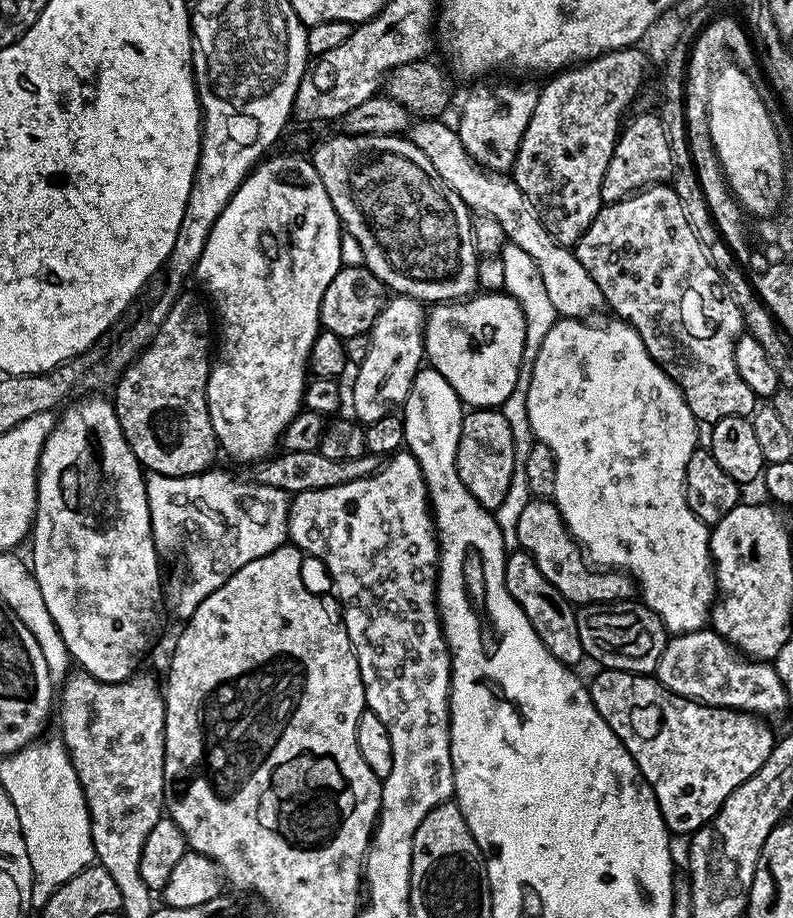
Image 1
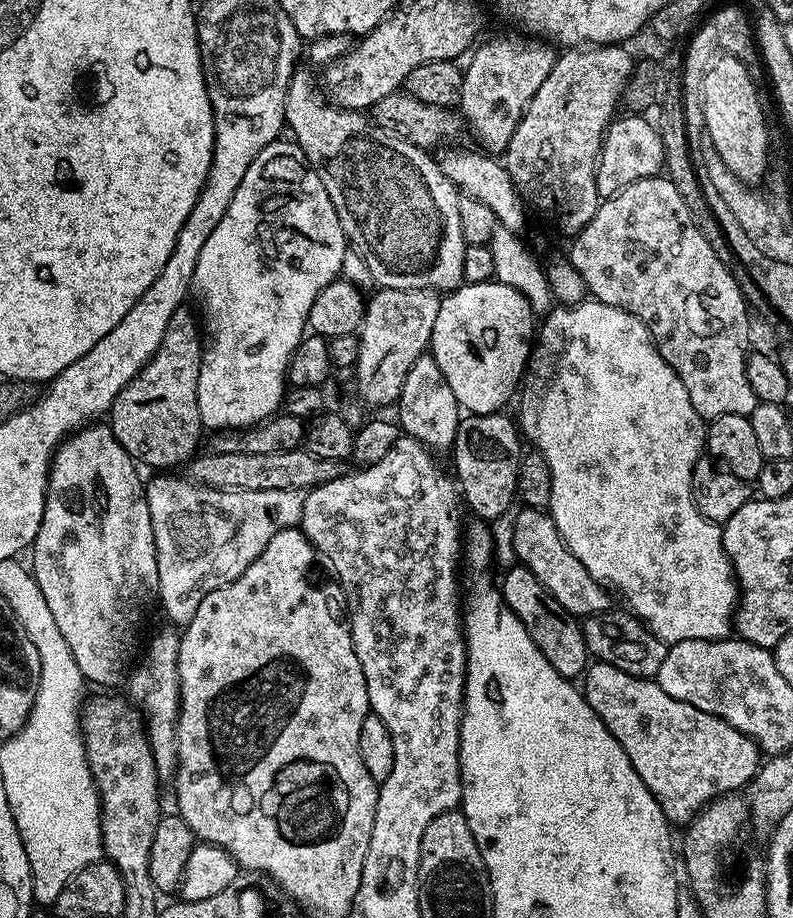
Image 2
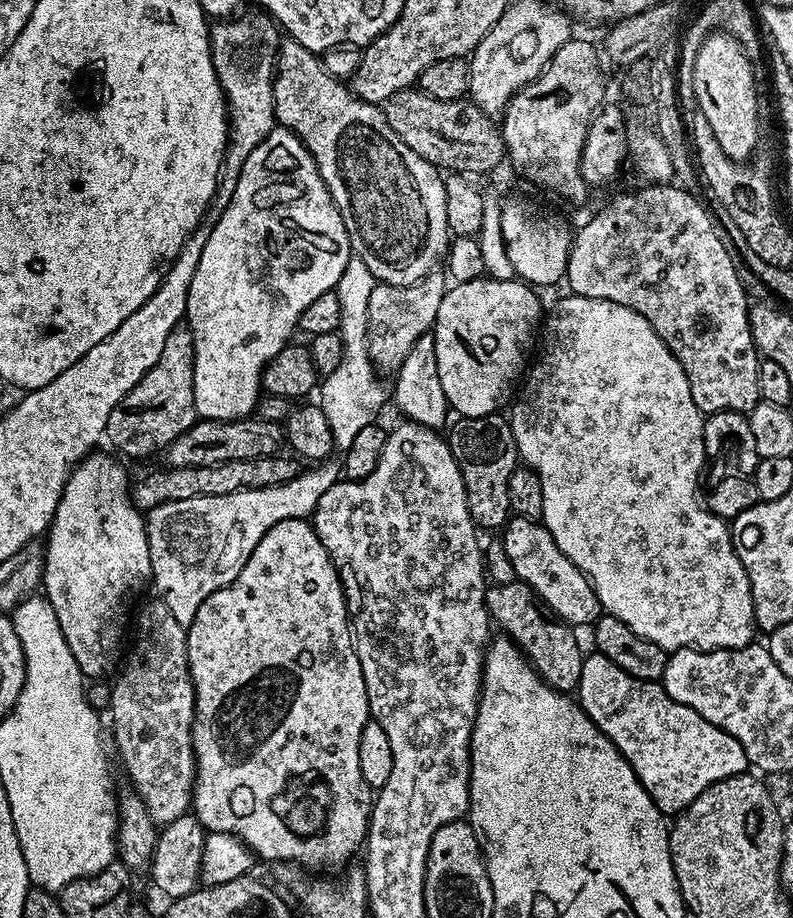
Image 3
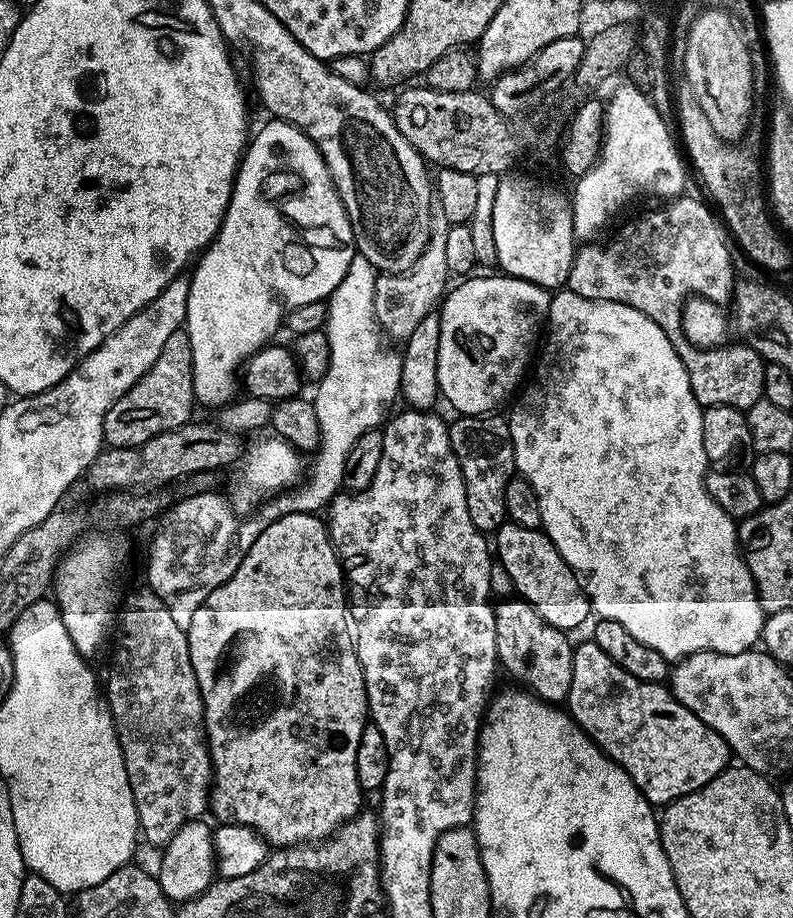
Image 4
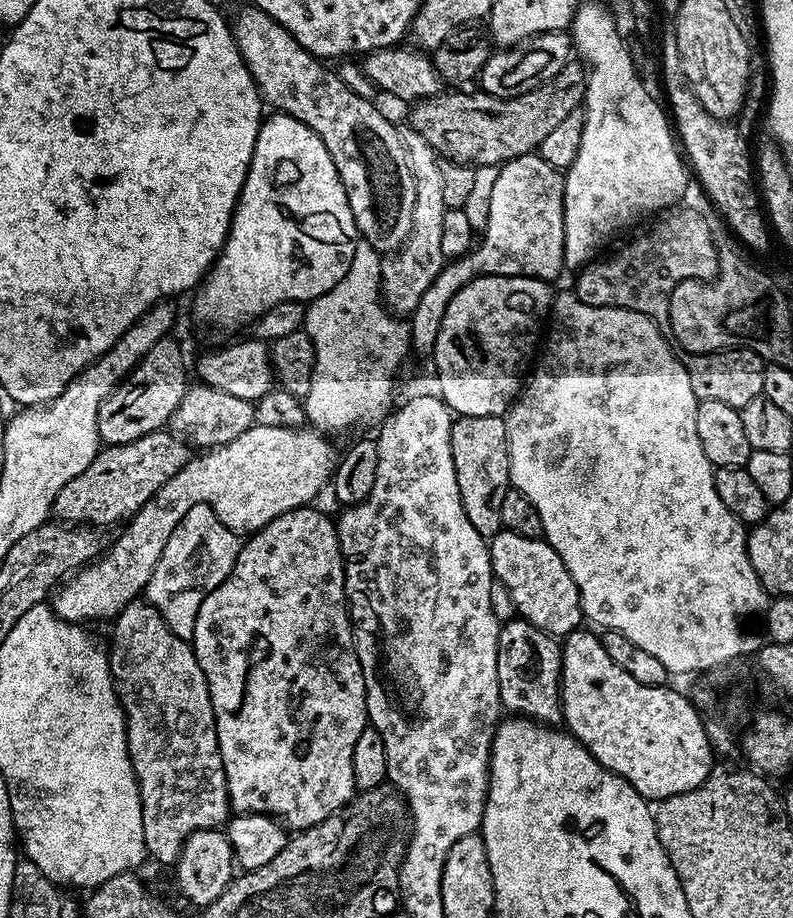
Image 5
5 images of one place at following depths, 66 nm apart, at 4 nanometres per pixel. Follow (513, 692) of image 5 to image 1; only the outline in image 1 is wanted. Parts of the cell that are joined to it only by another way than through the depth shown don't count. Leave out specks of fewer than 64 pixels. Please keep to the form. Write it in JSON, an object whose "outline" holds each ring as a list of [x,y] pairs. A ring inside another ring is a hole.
{"outline":[[[523,550],[509,551],[504,561],[506,574],[506,590],[510,590],[510,598],[522,606],[522,614],[530,618],[530,626],[538,634],[538,638],[565,666],[576,666],[579,660],[585,659],[582,638],[578,638],[578,622],[576,621],[577,609],[565,596],[558,594],[554,582],[538,570],[538,562],[529,552]]]}

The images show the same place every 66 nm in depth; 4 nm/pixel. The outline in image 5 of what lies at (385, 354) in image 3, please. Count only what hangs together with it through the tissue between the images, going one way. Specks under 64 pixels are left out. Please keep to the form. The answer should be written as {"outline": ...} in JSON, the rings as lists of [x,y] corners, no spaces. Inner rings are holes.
{"outline":[[[411,130],[402,136],[404,146],[408,149],[410,174],[414,174],[414,214],[412,215],[412,232],[408,241],[398,252],[393,252],[380,265],[380,290],[385,305],[397,317],[411,317],[412,311],[418,306],[422,294],[426,294],[426,286],[438,278],[446,263],[446,250],[442,246],[444,237],[444,213],[442,202],[442,170],[441,161],[436,152],[422,138],[422,134]]]}

